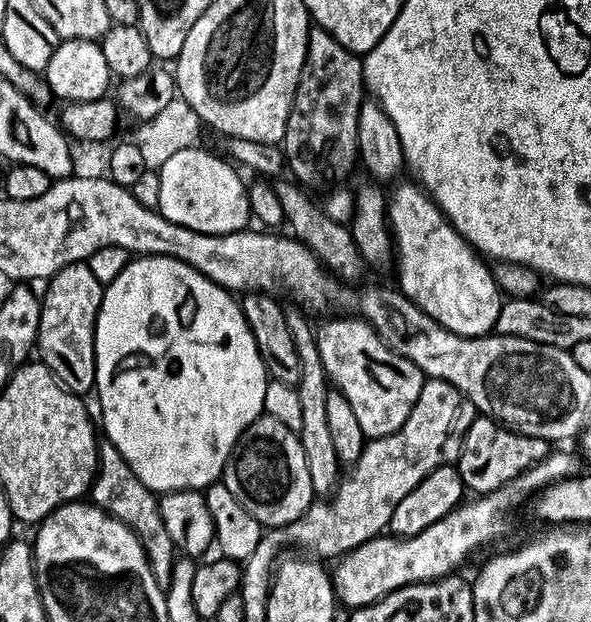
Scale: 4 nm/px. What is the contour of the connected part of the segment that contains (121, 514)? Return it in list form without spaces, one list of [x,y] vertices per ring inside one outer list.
[[[104,441],[99,444],[100,464],[96,467],[96,479],[90,488],[91,502],[102,508],[108,515],[114,516],[136,534],[146,557],[150,561],[150,569],[154,573],[154,581],[162,588],[168,588],[170,577],[174,573],[174,565],[178,558],[178,552],[174,541],[170,541],[170,533],[166,533],[166,524],[162,521],[160,512],[160,500],[157,492],[151,491],[126,465],[122,453],[113,443]]]

